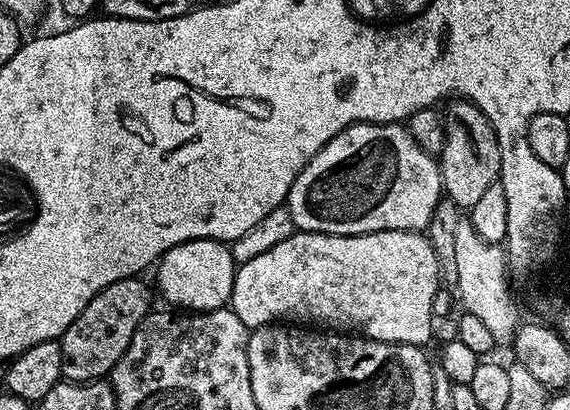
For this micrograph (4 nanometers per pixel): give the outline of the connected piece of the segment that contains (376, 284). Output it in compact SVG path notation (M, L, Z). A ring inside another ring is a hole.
M384 230L374 234L310 234L294 232L283 244L275 244L268 252L255 256L255 260L247 260L237 267L237 275L233 281L233 291L229 297L229 306L250 328L272 326L274 324L316 324L321 328L332 328L337 332L360 332L364 337L374 338L380 342L398 342L408 346L426 345L425 341L433 334L433 305L437 302L437 292L441 286L439 260L435 249L424 233L415 230Z

